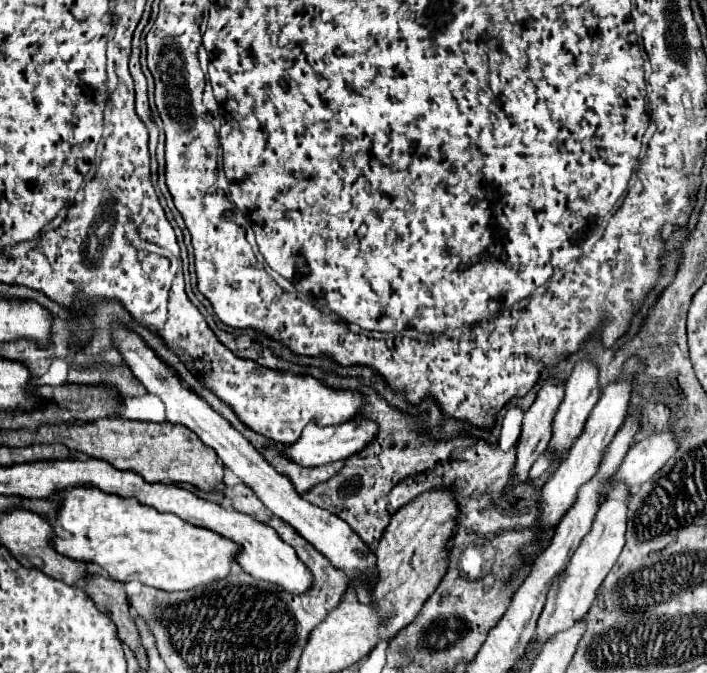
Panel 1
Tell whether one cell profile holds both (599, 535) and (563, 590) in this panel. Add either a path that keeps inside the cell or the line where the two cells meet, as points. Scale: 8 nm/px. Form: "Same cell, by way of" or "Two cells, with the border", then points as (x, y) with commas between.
Same cell, by way of (584, 562)

